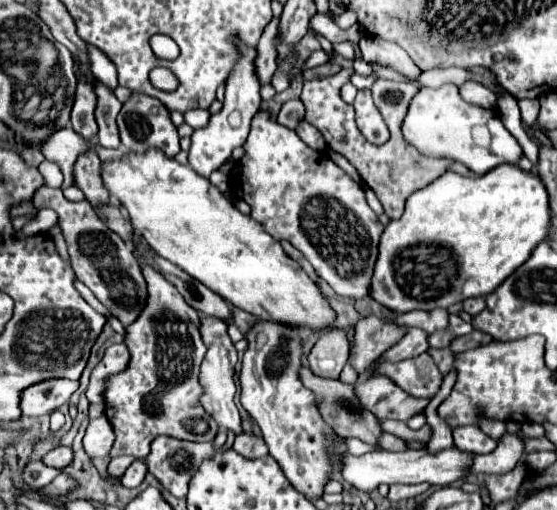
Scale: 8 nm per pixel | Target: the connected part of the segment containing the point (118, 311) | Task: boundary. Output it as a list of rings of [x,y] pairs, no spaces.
[[[41,187],[33,195],[33,203],[37,209],[51,207],[57,211],[61,227],[65,231],[65,241],[69,247],[69,255],[77,279],[83,281],[95,293],[95,297],[109,309],[111,315],[115,315],[123,323],[123,327],[133,323],[141,313],[141,307],[145,305],[147,291],[145,291],[145,279],[141,275],[139,263],[133,257],[131,249],[125,245],[125,241],[115,231],[111,231],[105,223],[101,223],[99,215],[89,205],[87,199],[71,203],[63,197],[61,189]]]

